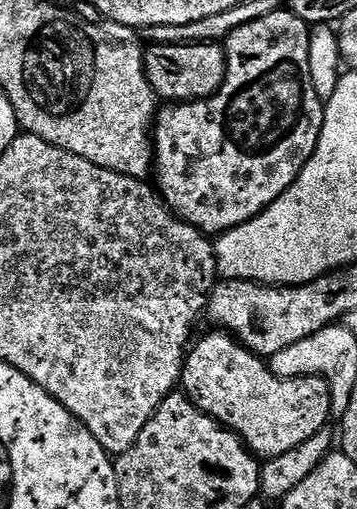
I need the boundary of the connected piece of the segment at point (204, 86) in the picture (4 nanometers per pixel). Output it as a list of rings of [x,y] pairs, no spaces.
[[[186,43],[183,45],[150,44],[145,49],[145,73],[158,98],[169,103],[204,101],[219,92],[229,71],[224,48],[217,43]]]

